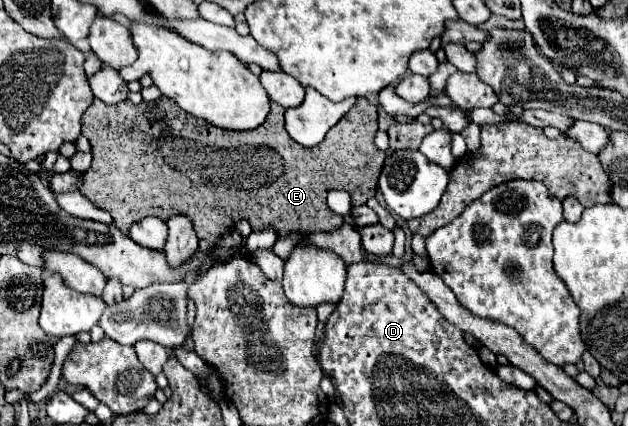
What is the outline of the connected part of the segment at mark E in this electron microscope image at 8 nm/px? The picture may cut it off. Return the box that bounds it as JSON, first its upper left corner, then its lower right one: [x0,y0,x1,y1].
[79,97,385,251]

